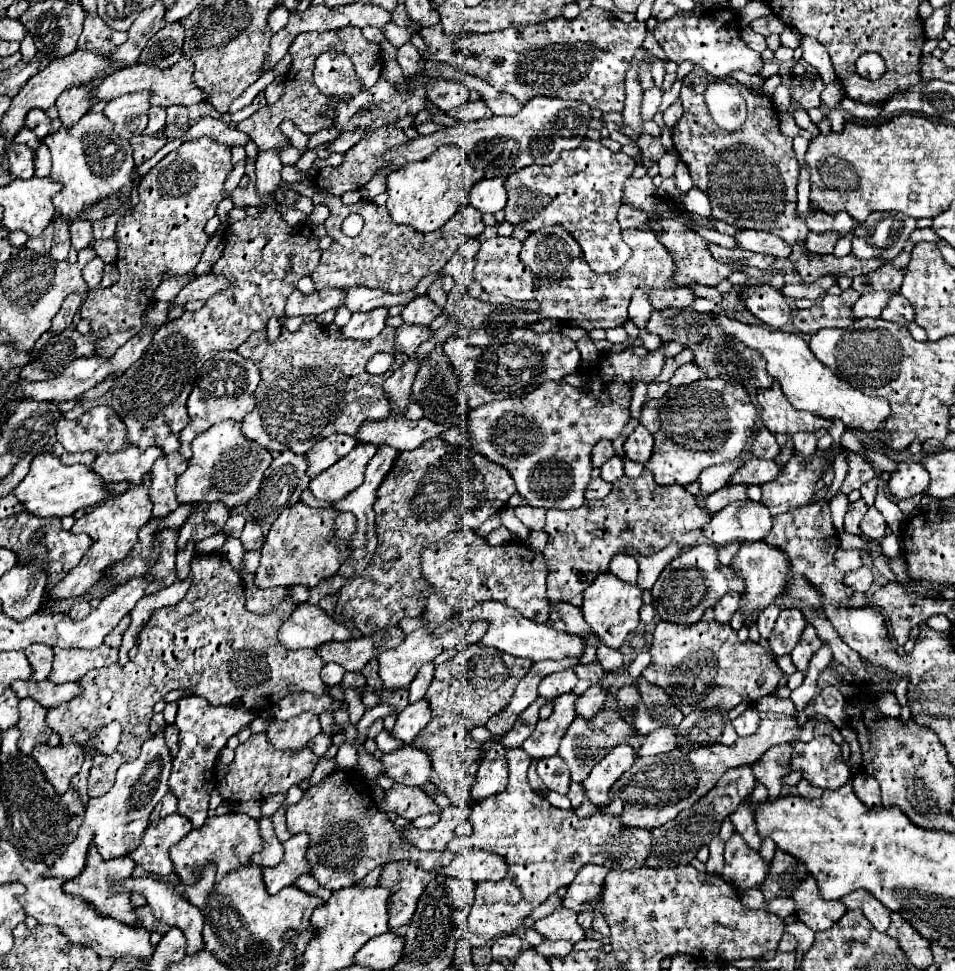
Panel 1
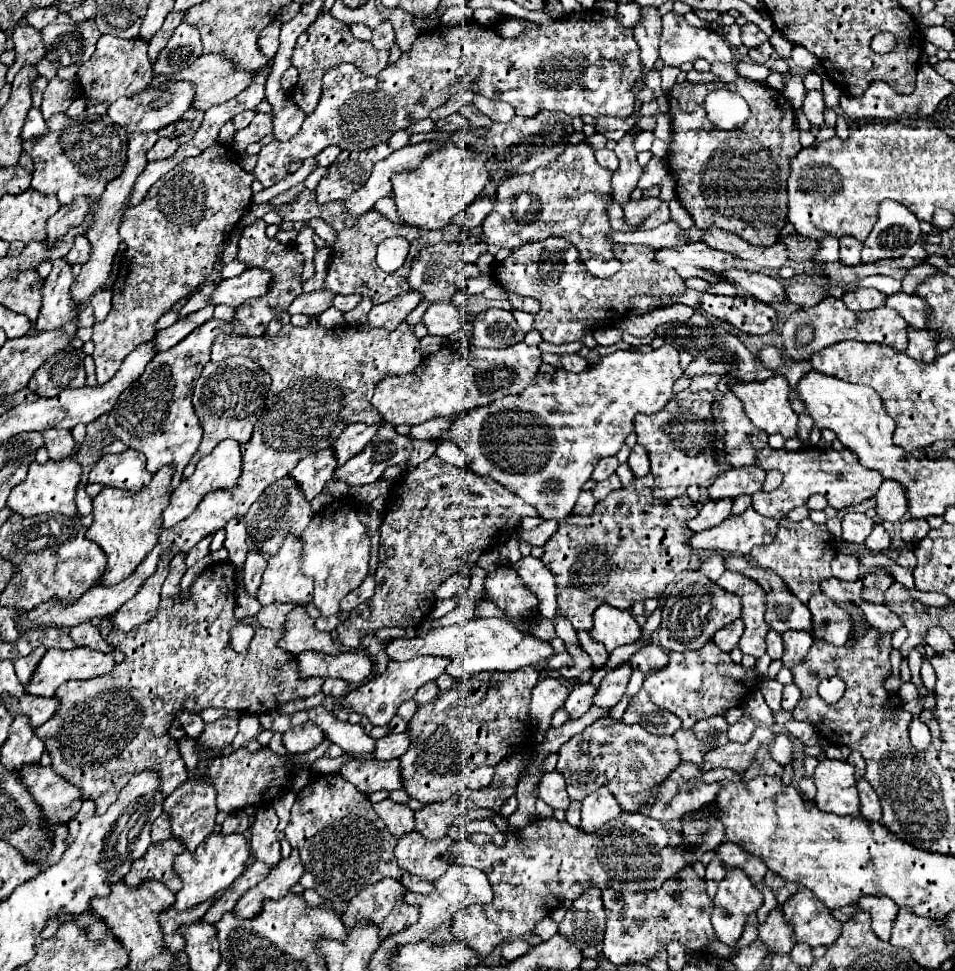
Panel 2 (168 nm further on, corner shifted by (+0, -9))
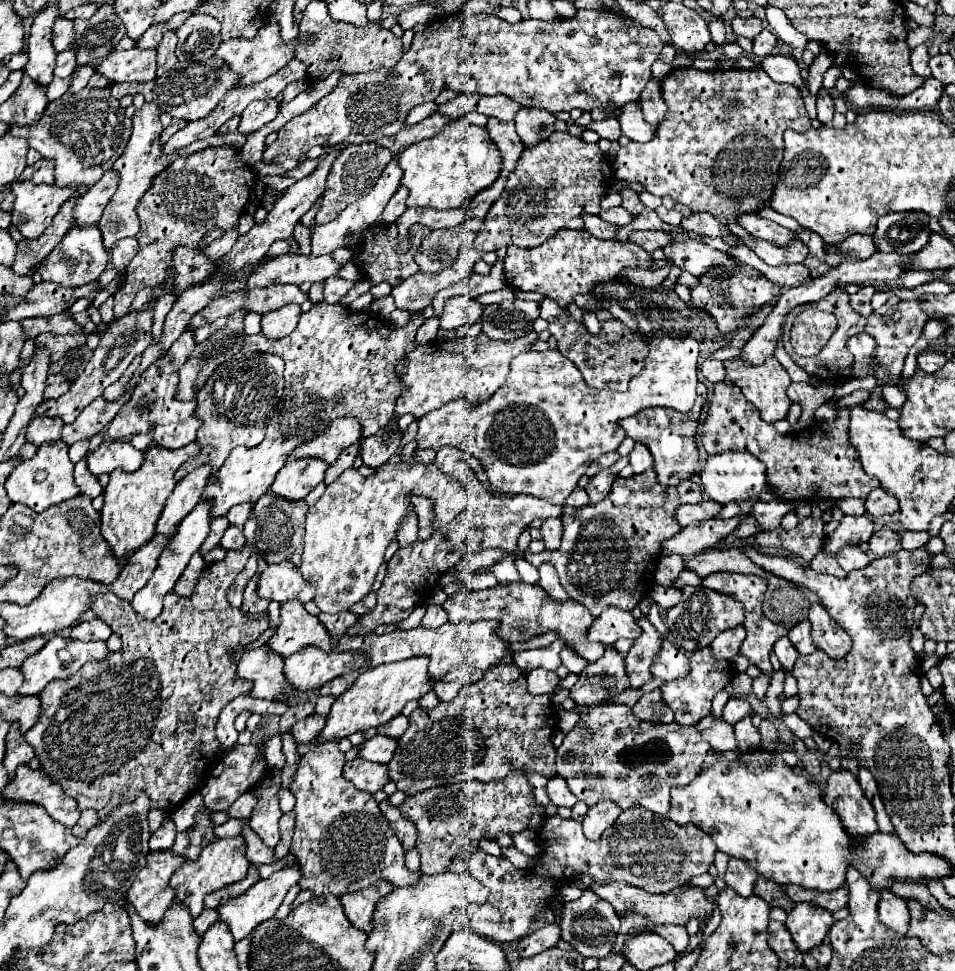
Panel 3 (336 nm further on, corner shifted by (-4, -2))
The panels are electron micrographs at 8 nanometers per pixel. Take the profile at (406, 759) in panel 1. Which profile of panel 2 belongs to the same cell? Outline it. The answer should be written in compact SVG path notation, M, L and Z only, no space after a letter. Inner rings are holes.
M351 759L347 765L341 767L339 775L345 781L353 783L365 795L381 791L381 789L385 791L403 789L401 763L397 759L391 759L391 761Z

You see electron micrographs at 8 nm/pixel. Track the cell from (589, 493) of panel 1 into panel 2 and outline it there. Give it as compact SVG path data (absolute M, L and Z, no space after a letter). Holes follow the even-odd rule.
M581 491L579 493L579 499L577 499L577 505L575 505L575 513L577 515L589 515L589 513L593 513L593 509L595 509L595 497L593 497L593 493L591 491Z

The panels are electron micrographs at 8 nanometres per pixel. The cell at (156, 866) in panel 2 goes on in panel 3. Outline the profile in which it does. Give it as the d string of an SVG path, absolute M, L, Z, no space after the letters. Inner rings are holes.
M171 850L165 854L149 854L147 866L139 872L137 880L125 894L125 900L135 908L135 912L151 926L157 926L167 908L173 902L173 890L169 890L169 878L183 864Z

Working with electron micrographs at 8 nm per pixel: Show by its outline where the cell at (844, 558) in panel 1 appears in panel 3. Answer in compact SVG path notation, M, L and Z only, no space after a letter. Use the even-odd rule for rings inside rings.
M849 546L849 548L841 550L841 552L837 554L837 560L839 560L839 564L841 564L841 568L843 568L845 572L865 568L865 566L871 562L869 554L867 554L863 548L859 548L859 546Z

